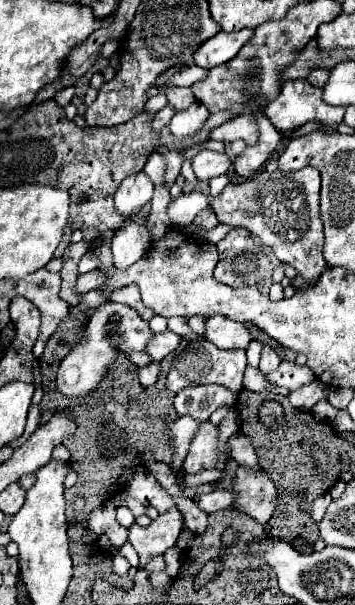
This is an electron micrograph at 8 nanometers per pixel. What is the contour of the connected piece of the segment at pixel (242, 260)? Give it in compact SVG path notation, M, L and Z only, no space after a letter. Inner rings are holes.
M235 228L219 244L219 264L215 280L227 286L255 286L261 294L269 294L273 266L267 254L253 242L245 228Z

